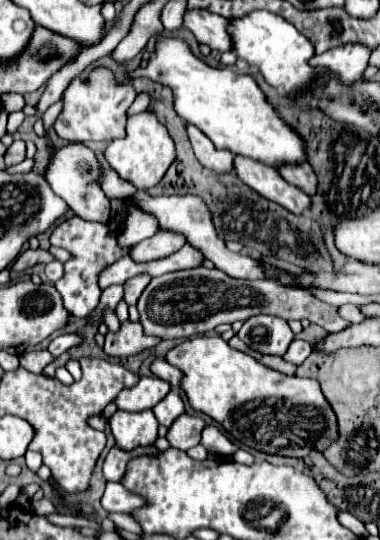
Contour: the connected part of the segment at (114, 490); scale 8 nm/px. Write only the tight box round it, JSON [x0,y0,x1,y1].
[102,483,146,515]

